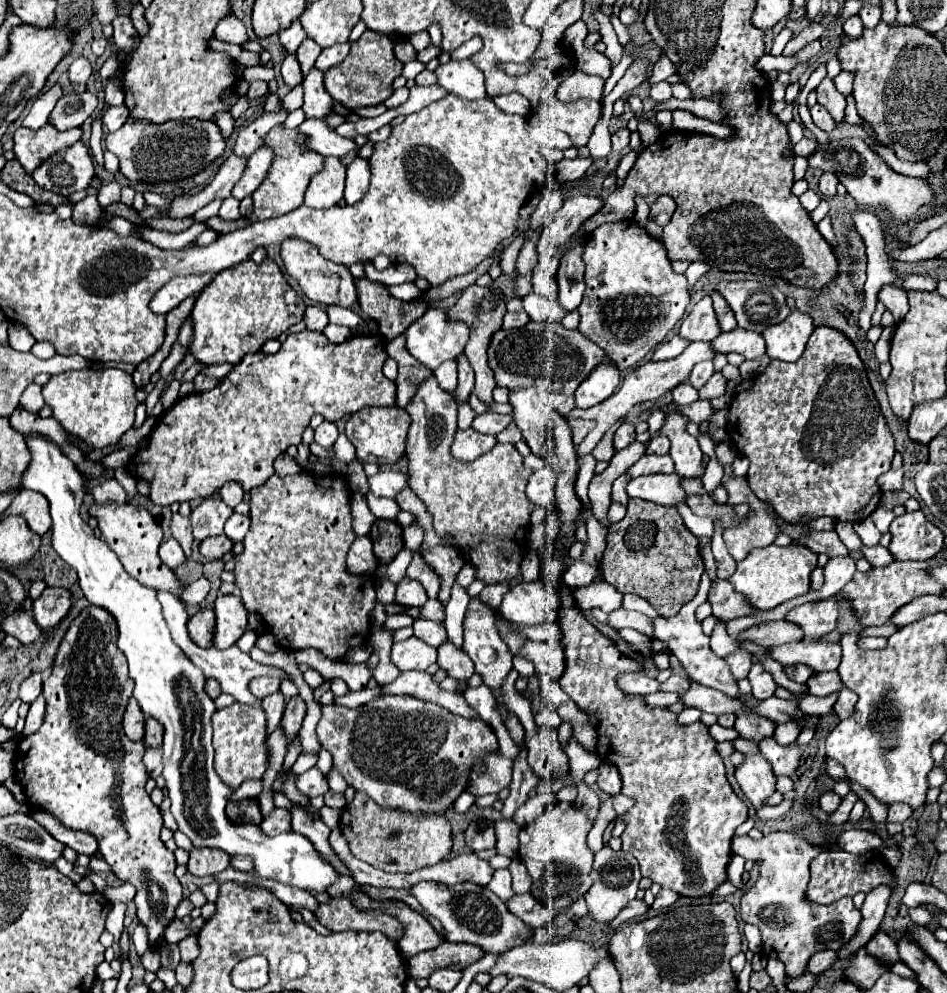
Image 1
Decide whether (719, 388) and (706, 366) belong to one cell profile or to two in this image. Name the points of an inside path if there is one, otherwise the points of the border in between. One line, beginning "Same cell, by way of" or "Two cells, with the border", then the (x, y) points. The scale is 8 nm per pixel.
Two cells, with the border (698, 390), (701, 389), (716, 372)

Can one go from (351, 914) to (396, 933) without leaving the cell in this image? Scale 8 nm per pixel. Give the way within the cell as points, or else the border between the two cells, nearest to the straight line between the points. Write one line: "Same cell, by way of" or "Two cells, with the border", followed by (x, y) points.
Same cell, by way of (377, 917)

